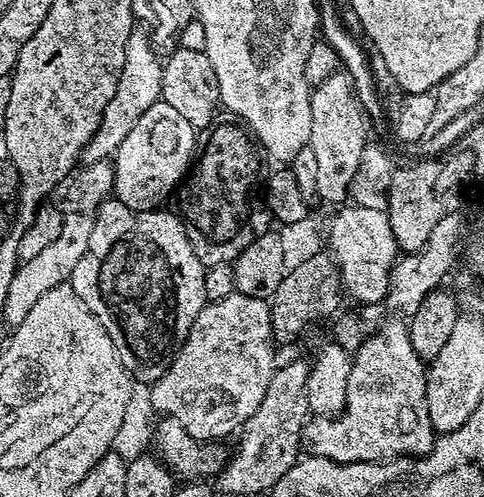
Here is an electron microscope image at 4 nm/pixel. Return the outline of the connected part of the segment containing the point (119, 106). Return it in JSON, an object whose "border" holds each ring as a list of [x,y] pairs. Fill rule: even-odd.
{"border":[[[132,27],[129,42],[125,42],[125,66],[121,66],[121,78],[117,82],[117,90],[113,98],[109,98],[109,106],[105,106],[105,114],[93,138],[85,146],[81,157],[83,164],[101,162],[114,157],[121,142],[125,142],[125,138],[129,135],[129,130],[137,126],[141,114],[145,114],[149,106],[160,103],[163,94],[164,61],[152,41],[150,31],[146,27],[144,29],[139,27]]]}

